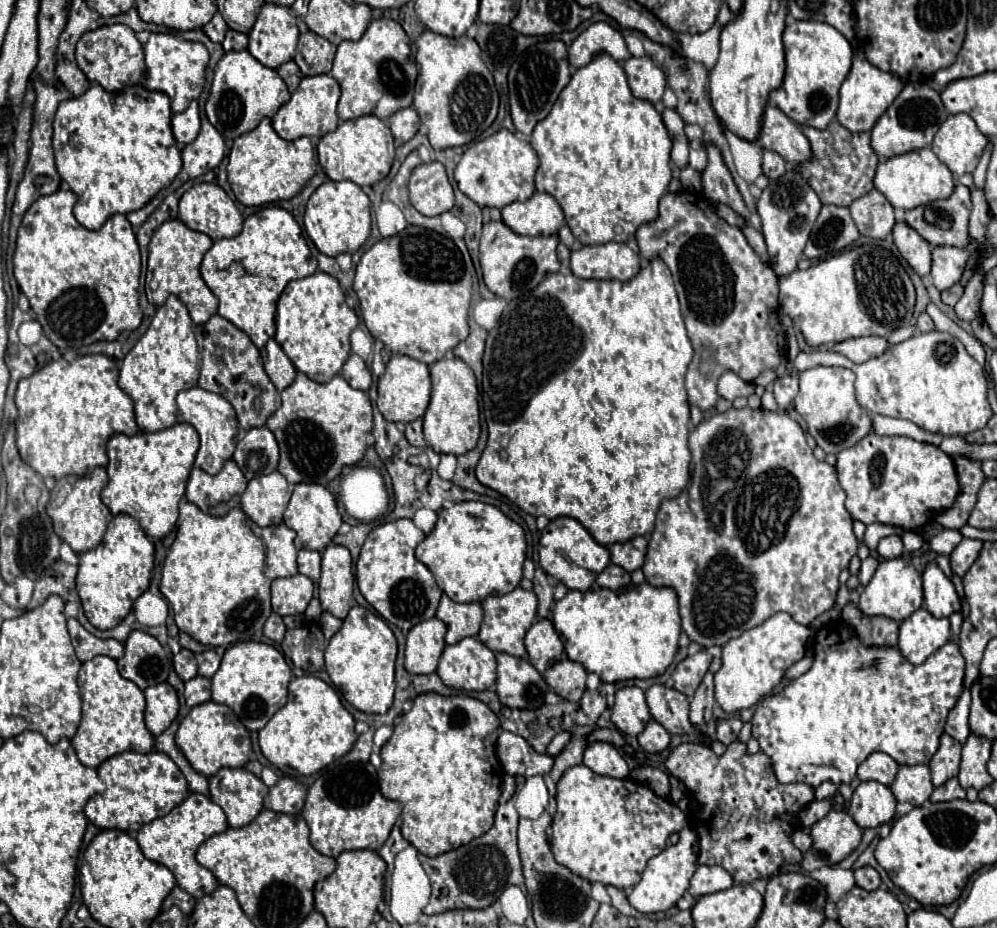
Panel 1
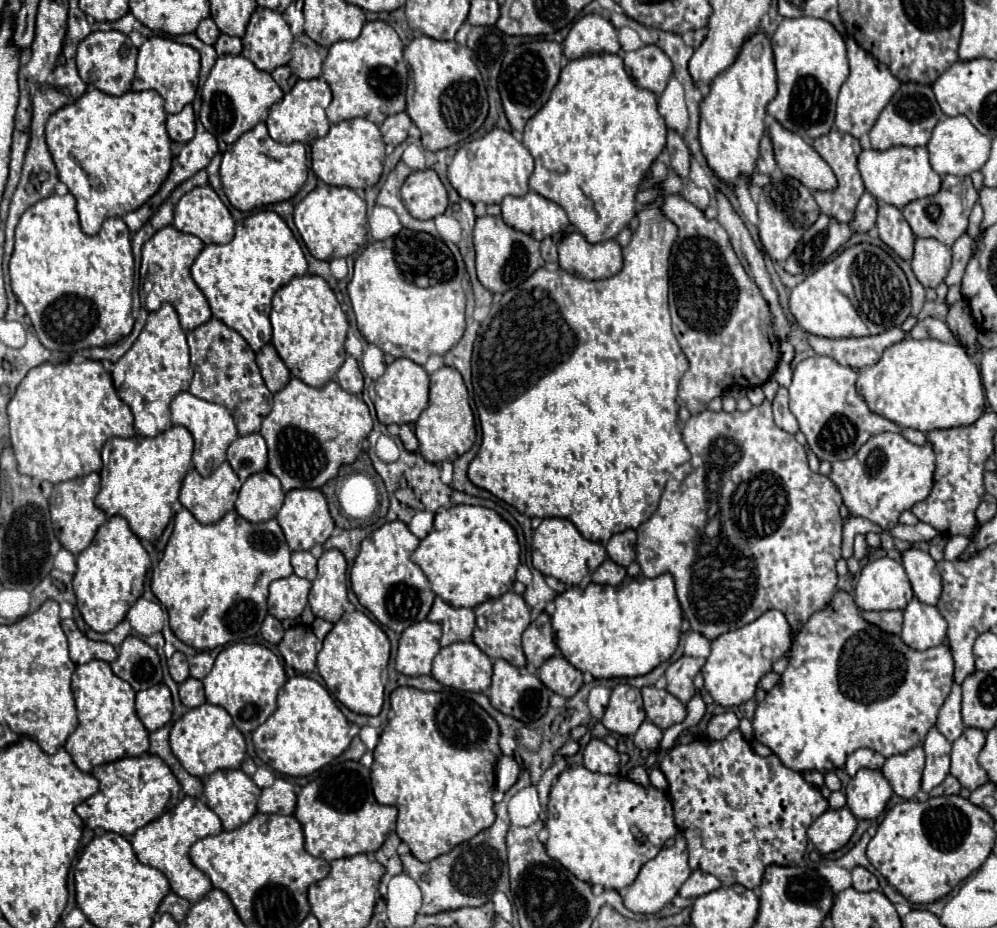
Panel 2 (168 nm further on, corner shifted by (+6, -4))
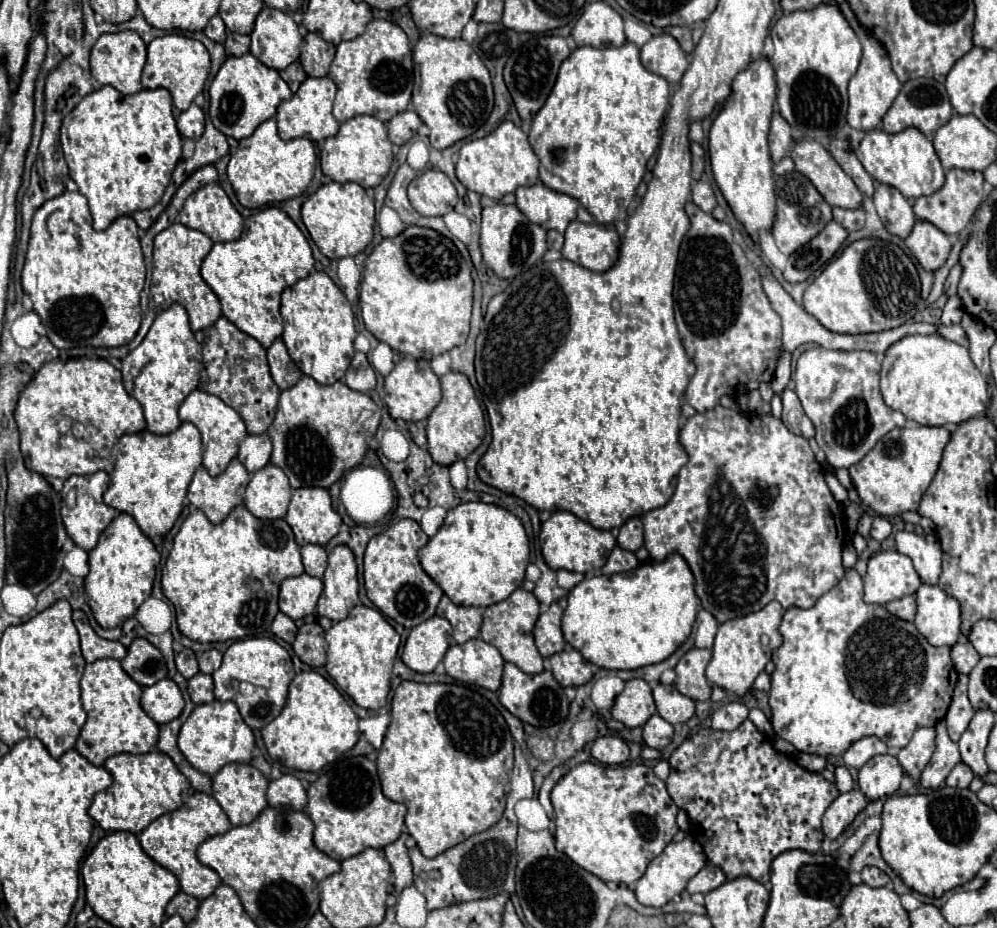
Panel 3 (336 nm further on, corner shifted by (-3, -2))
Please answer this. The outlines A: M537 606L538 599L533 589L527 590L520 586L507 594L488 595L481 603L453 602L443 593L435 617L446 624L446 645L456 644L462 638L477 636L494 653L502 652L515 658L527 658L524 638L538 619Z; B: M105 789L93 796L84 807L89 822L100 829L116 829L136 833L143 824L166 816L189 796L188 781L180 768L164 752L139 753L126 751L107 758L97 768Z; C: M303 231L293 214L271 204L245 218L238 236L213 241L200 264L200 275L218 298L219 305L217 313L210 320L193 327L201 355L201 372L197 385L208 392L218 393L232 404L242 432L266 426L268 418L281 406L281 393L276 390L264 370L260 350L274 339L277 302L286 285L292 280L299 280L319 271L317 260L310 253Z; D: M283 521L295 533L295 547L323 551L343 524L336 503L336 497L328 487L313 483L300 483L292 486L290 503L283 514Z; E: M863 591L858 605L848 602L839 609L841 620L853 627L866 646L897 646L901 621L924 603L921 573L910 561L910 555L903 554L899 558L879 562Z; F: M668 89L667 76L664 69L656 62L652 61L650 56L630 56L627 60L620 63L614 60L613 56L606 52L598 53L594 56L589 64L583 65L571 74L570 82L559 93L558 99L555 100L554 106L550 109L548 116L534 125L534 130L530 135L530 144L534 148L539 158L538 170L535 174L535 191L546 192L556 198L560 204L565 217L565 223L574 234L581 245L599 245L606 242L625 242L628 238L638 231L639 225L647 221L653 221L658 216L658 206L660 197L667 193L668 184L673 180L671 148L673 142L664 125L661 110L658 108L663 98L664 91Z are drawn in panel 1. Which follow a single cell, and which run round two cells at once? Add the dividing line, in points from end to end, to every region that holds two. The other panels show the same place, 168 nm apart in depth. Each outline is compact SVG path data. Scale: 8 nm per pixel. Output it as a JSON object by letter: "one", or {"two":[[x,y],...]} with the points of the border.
{"A":{"two":[[481,603],[483,618],[477,635]]},"B":"one","C":{"two":[[217,314],[225,317],[241,329],[260,349]]},"D":"one","E":{"two":[[857,606],[868,615],[885,615],[899,623]]},"F":{"two":[[621,63],[620,65],[625,71],[631,91],[637,97],[648,99],[657,106]]}}

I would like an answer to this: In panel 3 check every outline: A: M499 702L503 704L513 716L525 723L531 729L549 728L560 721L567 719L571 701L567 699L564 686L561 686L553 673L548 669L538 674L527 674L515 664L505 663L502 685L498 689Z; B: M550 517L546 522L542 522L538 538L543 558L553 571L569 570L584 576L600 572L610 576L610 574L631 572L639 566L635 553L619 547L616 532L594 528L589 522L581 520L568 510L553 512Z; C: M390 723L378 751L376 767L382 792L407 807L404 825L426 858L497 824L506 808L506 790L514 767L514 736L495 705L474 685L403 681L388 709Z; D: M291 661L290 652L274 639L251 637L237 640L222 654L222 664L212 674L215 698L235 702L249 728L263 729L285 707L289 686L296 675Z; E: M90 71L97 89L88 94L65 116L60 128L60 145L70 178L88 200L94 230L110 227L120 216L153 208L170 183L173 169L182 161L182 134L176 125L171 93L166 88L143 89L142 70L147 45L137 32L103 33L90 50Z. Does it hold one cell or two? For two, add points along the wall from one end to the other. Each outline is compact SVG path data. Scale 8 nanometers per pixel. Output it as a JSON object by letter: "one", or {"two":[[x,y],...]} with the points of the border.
{"A":"one","B":{"two":[[618,545],[608,554],[600,571]]},"C":"one","D":"one","E":{"two":[[97,86],[100,84],[110,85],[126,94],[135,93],[142,89]]}}

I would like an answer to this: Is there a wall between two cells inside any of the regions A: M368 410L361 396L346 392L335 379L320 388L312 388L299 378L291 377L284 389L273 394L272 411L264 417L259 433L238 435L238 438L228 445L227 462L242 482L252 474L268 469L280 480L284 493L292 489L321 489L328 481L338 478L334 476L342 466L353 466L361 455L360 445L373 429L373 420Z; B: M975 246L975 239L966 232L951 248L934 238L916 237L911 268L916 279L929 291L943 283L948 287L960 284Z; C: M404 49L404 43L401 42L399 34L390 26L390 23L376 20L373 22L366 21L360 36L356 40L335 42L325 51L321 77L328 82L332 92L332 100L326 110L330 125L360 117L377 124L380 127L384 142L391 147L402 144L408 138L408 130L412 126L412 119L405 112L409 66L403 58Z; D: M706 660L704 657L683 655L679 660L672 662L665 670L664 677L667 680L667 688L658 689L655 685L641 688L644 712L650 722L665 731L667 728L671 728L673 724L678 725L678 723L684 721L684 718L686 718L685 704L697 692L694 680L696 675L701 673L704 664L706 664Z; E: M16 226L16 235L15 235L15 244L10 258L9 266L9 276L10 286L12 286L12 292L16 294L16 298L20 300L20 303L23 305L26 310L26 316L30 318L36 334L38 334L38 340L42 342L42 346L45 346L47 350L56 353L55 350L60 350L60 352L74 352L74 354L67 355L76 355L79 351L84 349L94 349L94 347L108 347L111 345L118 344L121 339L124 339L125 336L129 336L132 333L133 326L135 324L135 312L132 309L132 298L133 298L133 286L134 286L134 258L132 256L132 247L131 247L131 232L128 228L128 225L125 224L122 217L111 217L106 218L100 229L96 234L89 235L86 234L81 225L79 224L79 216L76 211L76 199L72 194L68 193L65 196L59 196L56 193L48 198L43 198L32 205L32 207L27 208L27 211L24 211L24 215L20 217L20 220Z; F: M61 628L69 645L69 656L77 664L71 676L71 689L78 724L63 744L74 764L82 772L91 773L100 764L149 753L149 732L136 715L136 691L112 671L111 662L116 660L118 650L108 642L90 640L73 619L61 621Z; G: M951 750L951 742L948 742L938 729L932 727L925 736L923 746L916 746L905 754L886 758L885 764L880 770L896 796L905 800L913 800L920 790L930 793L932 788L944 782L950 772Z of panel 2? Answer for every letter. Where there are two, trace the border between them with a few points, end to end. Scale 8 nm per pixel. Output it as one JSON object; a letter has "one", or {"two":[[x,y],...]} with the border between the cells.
{"A":{"two":[[259,433],[265,441],[267,449],[267,468]]},"B":{"two":[[951,248],[951,263],[944,276],[944,282]]},"C":{"two":[[404,111],[390,115],[380,126]]},"D":{"two":[[664,689],[667,689],[684,705]]},"E":"one","F":{"two":[[110,663],[101,659],[92,659],[77,665]]},"G":{"two":[[923,746],[924,767],[921,775],[921,789]]}}

